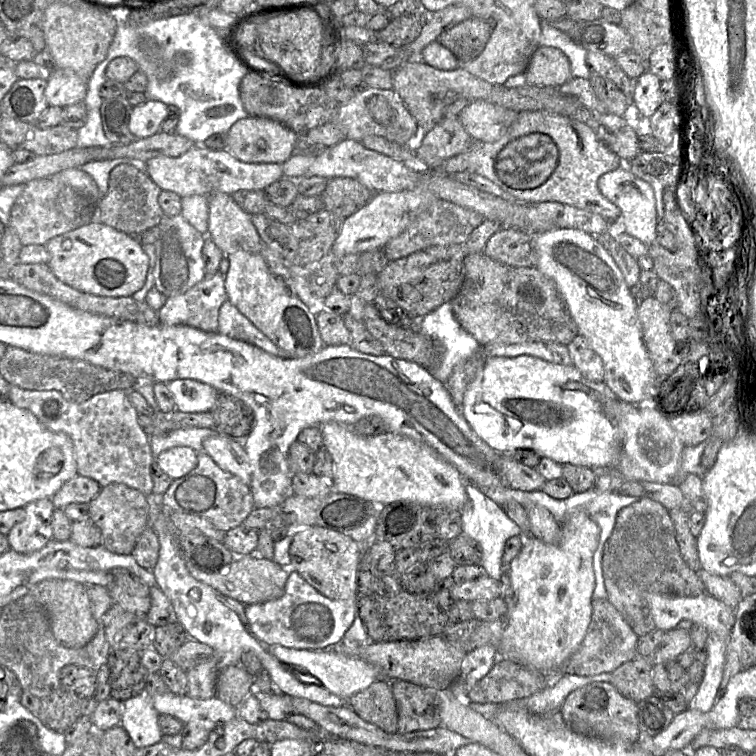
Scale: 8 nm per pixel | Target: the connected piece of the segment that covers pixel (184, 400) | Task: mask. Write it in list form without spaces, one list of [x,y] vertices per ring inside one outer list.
[[[176,379],[167,386],[180,412],[210,412],[219,395],[212,386],[193,379]]]

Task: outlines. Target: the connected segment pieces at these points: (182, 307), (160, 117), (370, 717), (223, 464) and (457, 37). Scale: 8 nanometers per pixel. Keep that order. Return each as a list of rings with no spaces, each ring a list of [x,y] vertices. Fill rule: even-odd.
[[[217,272],[213,276],[205,277],[186,292],[167,298],[165,304],[158,311],[159,324],[187,325],[205,332],[217,333],[219,310],[227,300],[224,280],[225,275]]]
[[[146,98],[140,105],[132,107],[129,118],[129,130],[136,138],[144,138],[161,131],[161,124],[168,113],[168,105],[156,99]]]
[[[377,680],[347,701],[364,721],[386,733],[397,732],[398,712],[390,681]]]
[[[211,436],[203,441],[205,451],[223,470],[239,477],[249,486],[252,467],[244,448],[224,436]]]
[[[472,16],[444,31],[437,41],[466,63],[483,52],[492,31],[484,19]]]

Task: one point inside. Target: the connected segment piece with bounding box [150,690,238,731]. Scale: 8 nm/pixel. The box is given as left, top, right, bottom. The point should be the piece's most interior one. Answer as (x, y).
(209, 713)

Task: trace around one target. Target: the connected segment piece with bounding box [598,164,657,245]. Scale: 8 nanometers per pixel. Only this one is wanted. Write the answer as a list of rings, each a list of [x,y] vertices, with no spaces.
[[[625,165],[603,174],[598,179],[600,192],[621,211],[620,228],[646,245],[655,242],[657,237],[657,213],[653,188],[649,183],[634,175]]]

